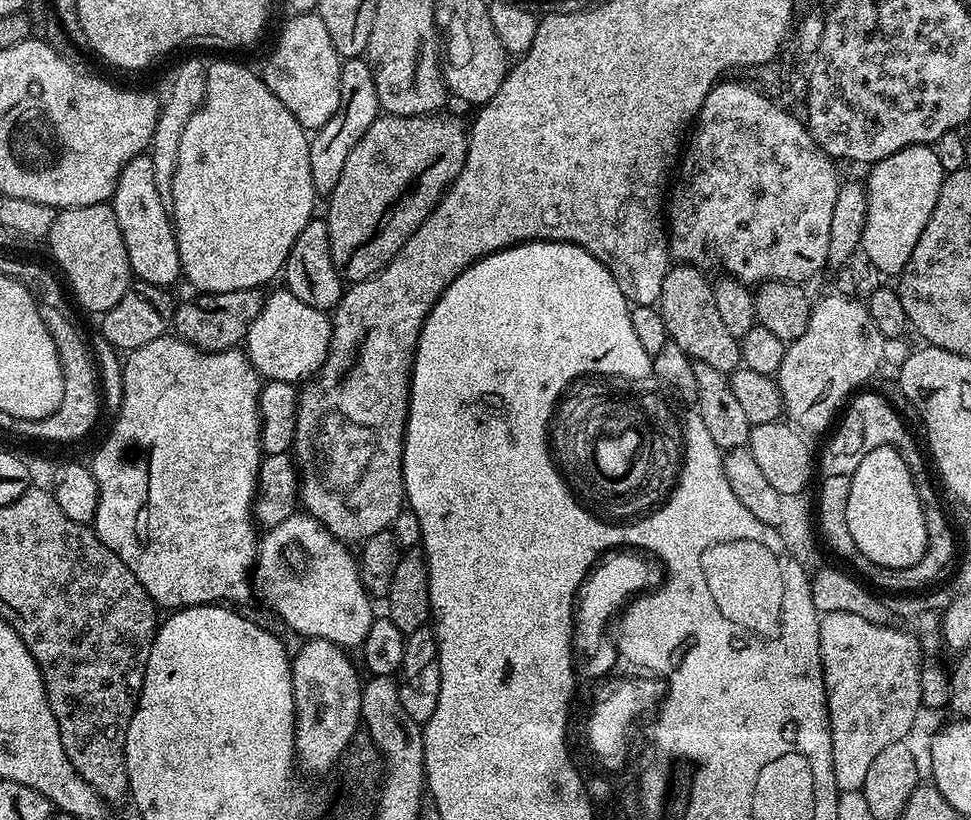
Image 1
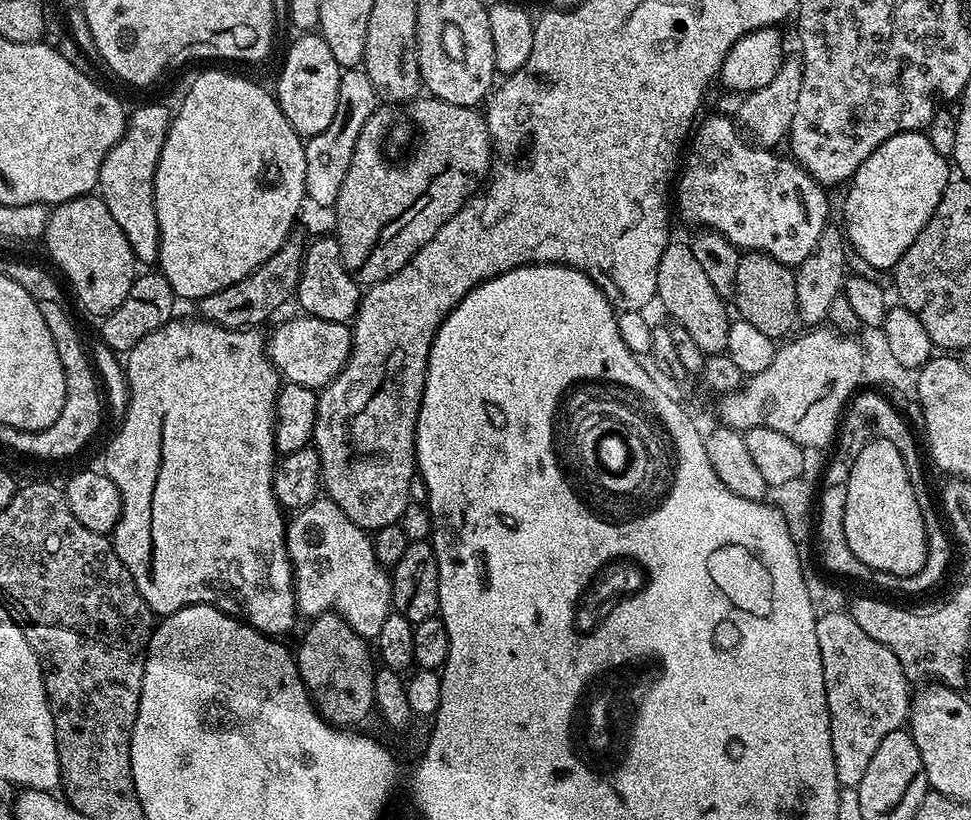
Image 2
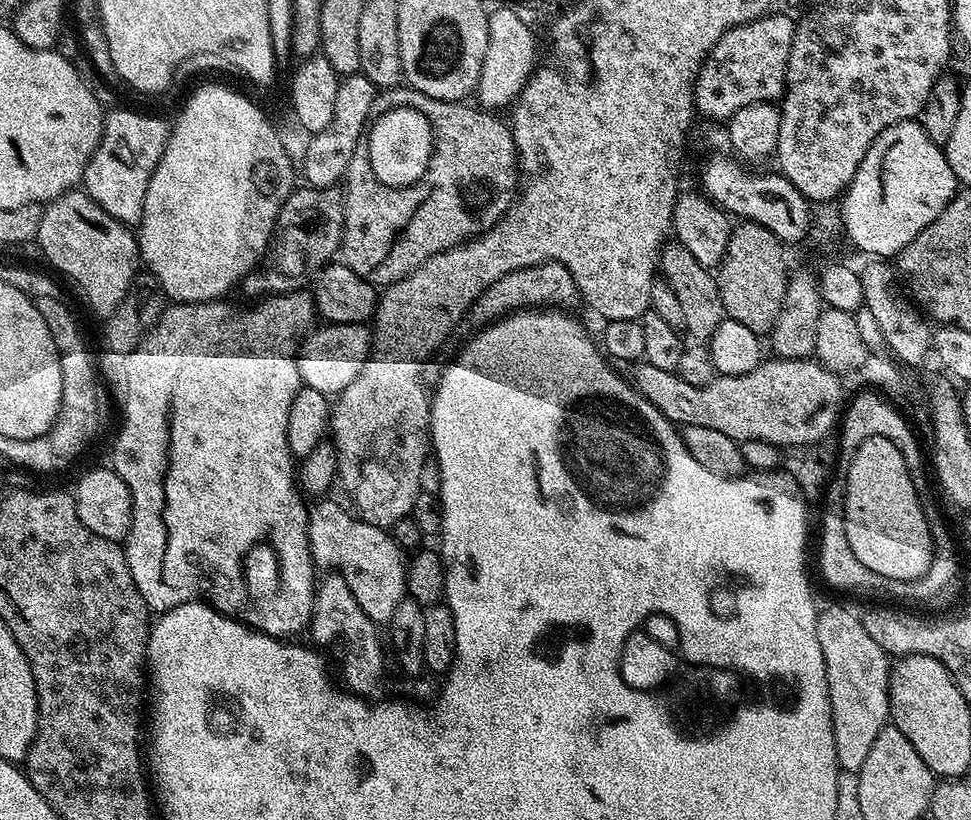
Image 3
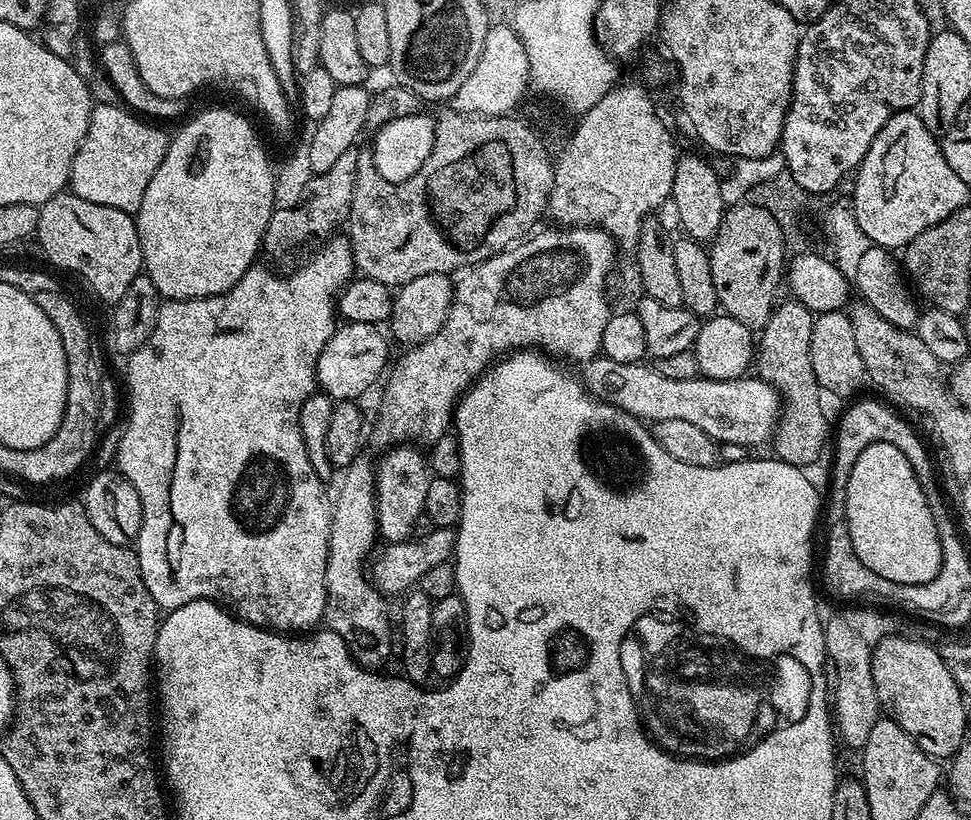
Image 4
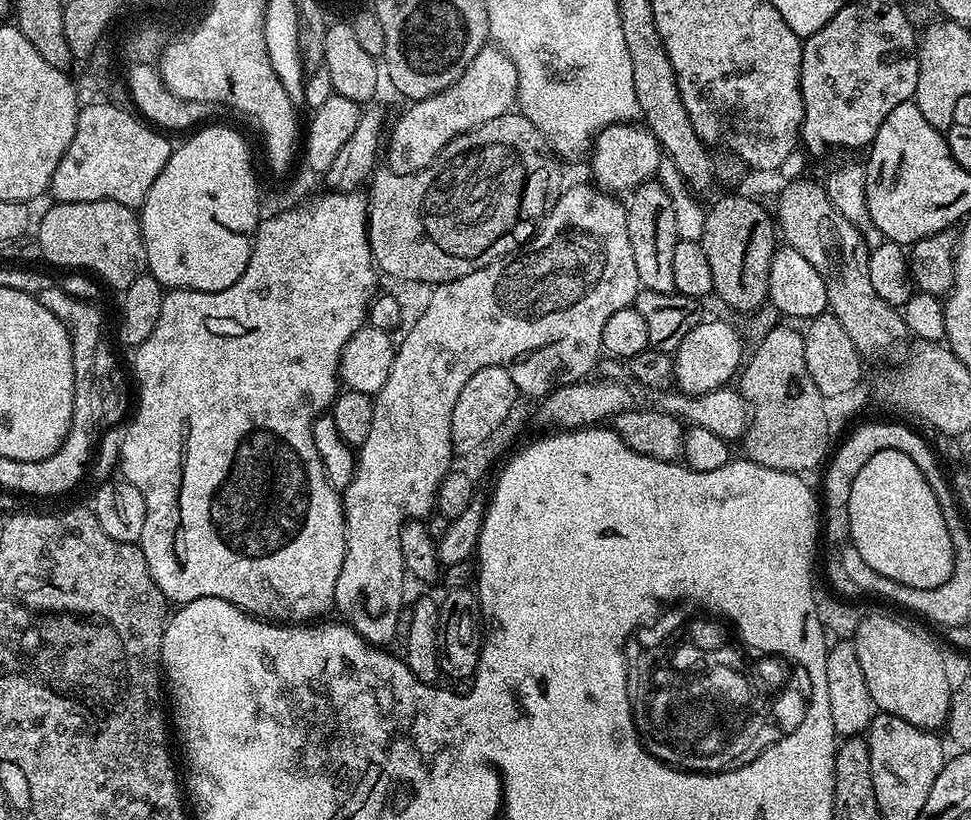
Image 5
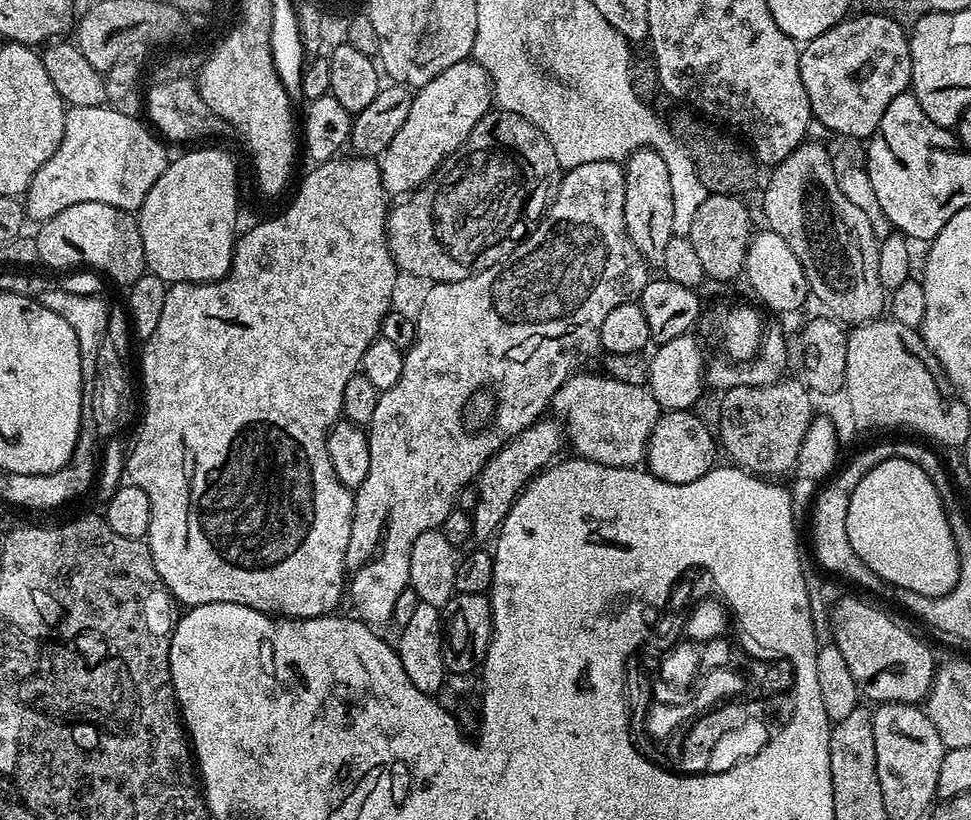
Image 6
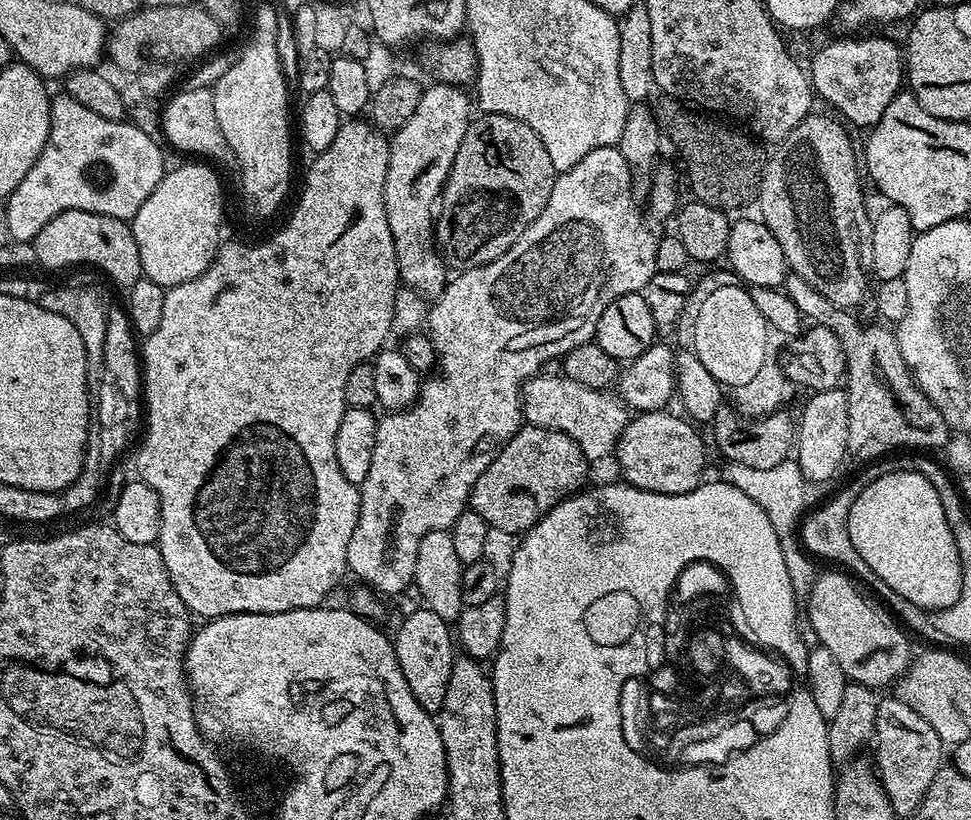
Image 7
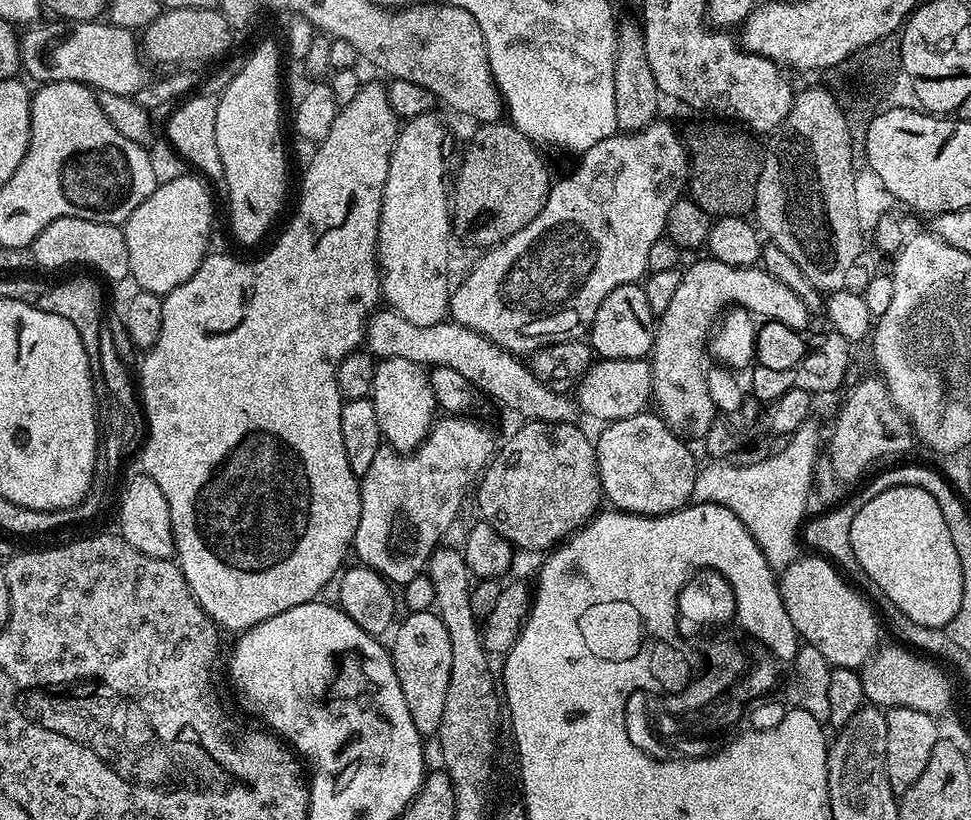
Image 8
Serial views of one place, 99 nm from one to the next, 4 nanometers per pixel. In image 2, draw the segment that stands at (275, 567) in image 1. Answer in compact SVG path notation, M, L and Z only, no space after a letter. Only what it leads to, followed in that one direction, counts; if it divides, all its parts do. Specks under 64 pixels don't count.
M318 498L287 521L284 546L292 563L296 606L308 618L335 612L365 640L375 641L392 607L392 578L378 562L371 535L359 528L333 500Z

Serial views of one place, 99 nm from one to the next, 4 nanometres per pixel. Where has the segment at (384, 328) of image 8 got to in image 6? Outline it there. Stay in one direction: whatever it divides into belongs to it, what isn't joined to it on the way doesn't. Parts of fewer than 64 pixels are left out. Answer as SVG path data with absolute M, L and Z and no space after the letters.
M583 372L569 376L552 395L550 408L562 421L567 443L572 443L576 447L575 455L585 460L593 460L615 468L634 468L643 465L648 455L648 441L652 439L652 431L662 415L659 402L653 398L647 387L626 386L626 382L618 382L607 374L595 376L592 372Z

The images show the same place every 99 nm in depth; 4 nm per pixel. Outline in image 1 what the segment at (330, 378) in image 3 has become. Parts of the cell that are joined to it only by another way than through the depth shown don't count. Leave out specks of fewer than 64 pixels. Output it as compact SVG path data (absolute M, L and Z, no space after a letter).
M281 290L265 299L258 318L254 318L254 322L248 327L248 361L265 381L304 382L320 371L328 356L331 337L332 322L328 312L306 306L302 298L294 298L292 292Z

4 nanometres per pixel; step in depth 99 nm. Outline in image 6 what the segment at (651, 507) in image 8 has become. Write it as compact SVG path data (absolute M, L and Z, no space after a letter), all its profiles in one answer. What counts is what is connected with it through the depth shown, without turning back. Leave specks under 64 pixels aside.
M692 410L683 412L665 411L660 417L660 421L656 424L656 428L652 431L652 439L648 441L648 455L646 457L647 471L654 473L658 478L662 478L666 482L674 482L675 484L685 484L686 482L694 482L698 478L702 478L712 468L717 467L716 448L718 452L718 440L712 432L696 417L697 413Z

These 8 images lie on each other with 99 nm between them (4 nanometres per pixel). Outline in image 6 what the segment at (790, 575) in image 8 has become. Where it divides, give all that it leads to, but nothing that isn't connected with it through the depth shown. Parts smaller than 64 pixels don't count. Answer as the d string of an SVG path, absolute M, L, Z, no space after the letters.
M844 596L837 604L835 601L830 612L831 620L831 643L842 650L842 658L846 666L850 666L850 674L854 674L854 682L865 701L914 705L927 701L938 660L932 657L931 650L914 633L907 632L882 609L856 596Z

